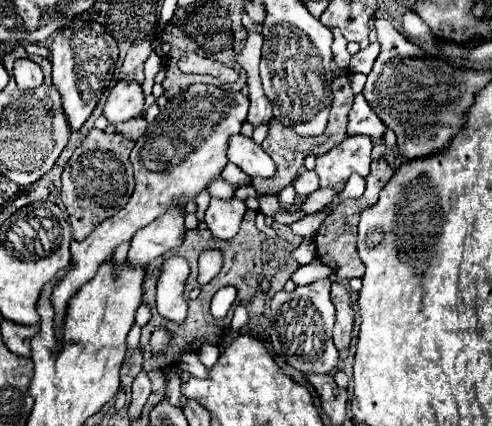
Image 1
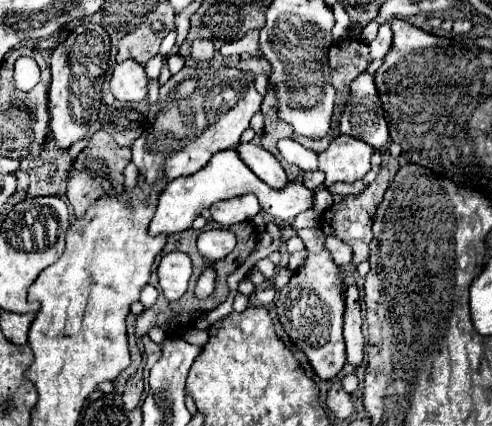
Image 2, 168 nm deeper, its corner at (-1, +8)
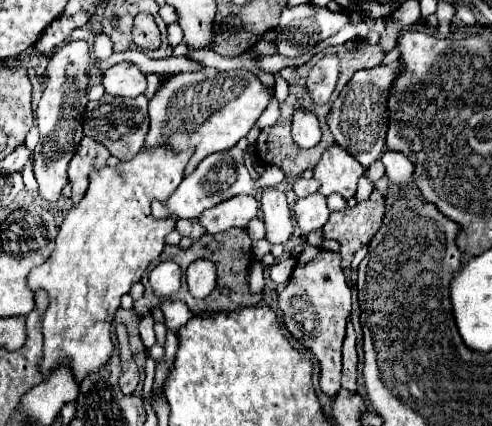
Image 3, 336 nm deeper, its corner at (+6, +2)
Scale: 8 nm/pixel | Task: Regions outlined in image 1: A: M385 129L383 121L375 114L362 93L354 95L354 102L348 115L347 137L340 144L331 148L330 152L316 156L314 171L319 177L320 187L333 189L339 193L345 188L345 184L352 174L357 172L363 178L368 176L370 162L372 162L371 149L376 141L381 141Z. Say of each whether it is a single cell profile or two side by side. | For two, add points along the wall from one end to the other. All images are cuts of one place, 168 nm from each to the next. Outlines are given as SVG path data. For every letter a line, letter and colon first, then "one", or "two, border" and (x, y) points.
A: two, border (347, 135), (364, 134), (376, 140)

